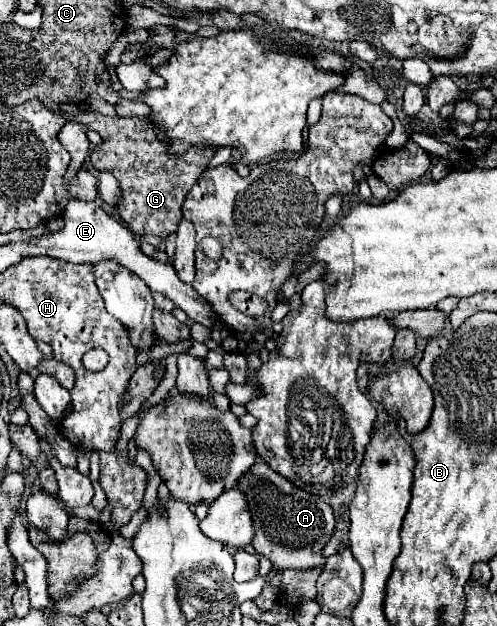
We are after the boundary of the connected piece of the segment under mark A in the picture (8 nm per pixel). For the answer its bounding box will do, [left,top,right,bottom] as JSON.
[238,457,336,569]

